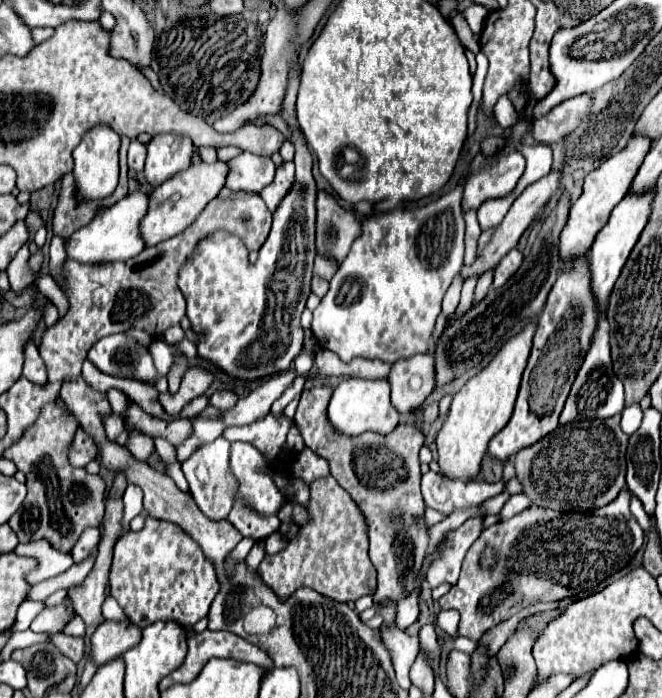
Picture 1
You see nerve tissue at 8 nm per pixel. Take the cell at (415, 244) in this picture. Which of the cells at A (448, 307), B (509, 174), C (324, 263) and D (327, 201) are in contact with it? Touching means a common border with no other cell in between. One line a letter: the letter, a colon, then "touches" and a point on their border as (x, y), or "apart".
A: touches (446, 291)
B: touches (461, 201)
C: touches (335, 272)
D: touches (353, 242)

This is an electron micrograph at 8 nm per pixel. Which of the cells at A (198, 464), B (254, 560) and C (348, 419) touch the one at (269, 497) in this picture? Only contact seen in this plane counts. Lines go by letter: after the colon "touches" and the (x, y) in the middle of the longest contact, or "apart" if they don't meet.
A: touches (233, 470)
B: apart
C: apart

